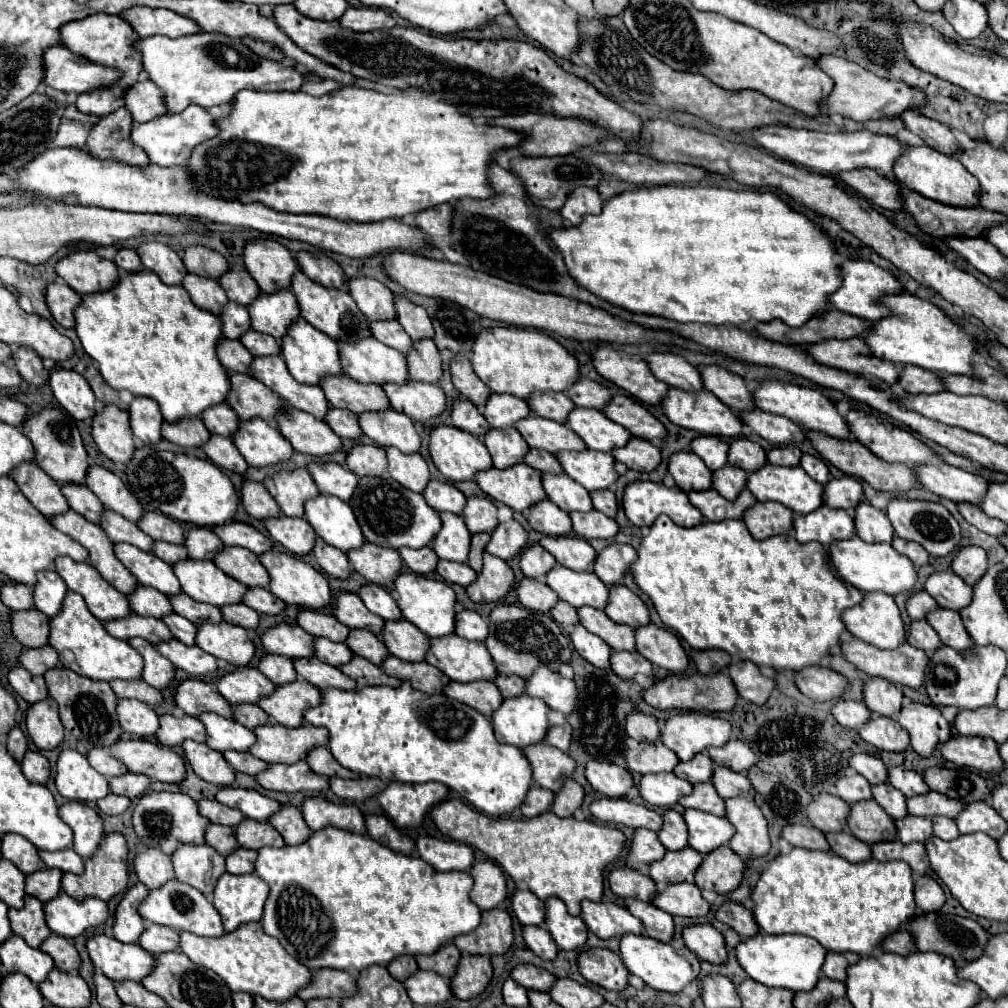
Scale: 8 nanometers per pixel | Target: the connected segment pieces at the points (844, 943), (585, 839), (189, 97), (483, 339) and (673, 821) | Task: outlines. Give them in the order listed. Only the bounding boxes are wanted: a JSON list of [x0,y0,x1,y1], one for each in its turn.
[[752,849,918,957],[432,799,626,915],[134,31,302,113],[472,327,580,399],[658,809,688,851]]

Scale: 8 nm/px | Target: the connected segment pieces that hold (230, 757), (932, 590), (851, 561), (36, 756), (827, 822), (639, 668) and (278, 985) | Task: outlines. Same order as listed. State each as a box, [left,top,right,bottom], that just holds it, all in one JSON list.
[[224,751,268,775],[926,571,972,611],[828,537,918,595],[22,751,50,783],[808,793,850,833],[610,651,656,679],[180,923,312,1003]]

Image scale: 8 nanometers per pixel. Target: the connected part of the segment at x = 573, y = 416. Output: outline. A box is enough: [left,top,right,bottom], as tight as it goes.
[568,409,632,453]

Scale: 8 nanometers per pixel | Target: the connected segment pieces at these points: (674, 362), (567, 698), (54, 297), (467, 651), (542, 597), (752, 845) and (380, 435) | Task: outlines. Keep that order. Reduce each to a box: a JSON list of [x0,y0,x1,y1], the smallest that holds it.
[[646,353,704,393],[526,667,578,715],[46,283,82,329],[426,635,498,681],[516,579,560,613],[726,799,772,861],[358,409,422,455]]

